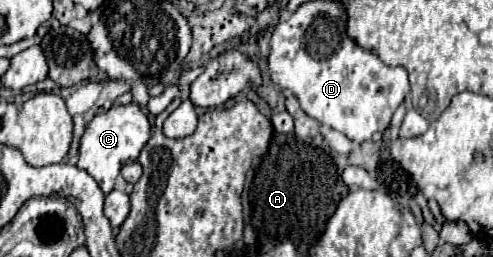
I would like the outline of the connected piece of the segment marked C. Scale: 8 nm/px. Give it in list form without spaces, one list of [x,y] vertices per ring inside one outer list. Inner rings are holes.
[[[131,101],[127,105],[115,105],[105,113],[99,113],[85,129],[85,135],[81,137],[81,157],[77,167],[85,169],[101,187],[103,193],[109,193],[115,185],[115,179],[123,165],[135,163],[143,145],[151,137],[151,125],[147,115],[141,111],[141,107]]]

